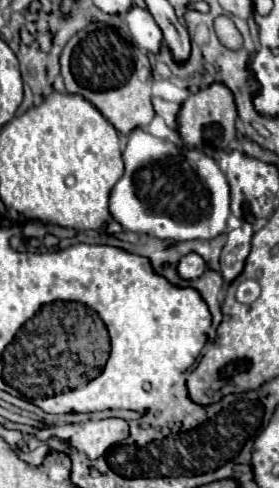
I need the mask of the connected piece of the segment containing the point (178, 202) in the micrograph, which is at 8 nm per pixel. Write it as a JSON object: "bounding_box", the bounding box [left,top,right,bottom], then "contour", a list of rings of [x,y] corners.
{"bounding_box":[110,127,230,241],"contour":[[[136,127],[130,133],[122,159],[124,159],[124,175],[114,185],[110,195],[110,213],[118,225],[134,233],[144,233],[150,237],[174,239],[174,241],[212,239],[224,233],[230,215],[230,187],[226,183],[224,173],[210,155],[196,151],[192,147],[184,147],[182,143],[170,143],[158,139]]]}

